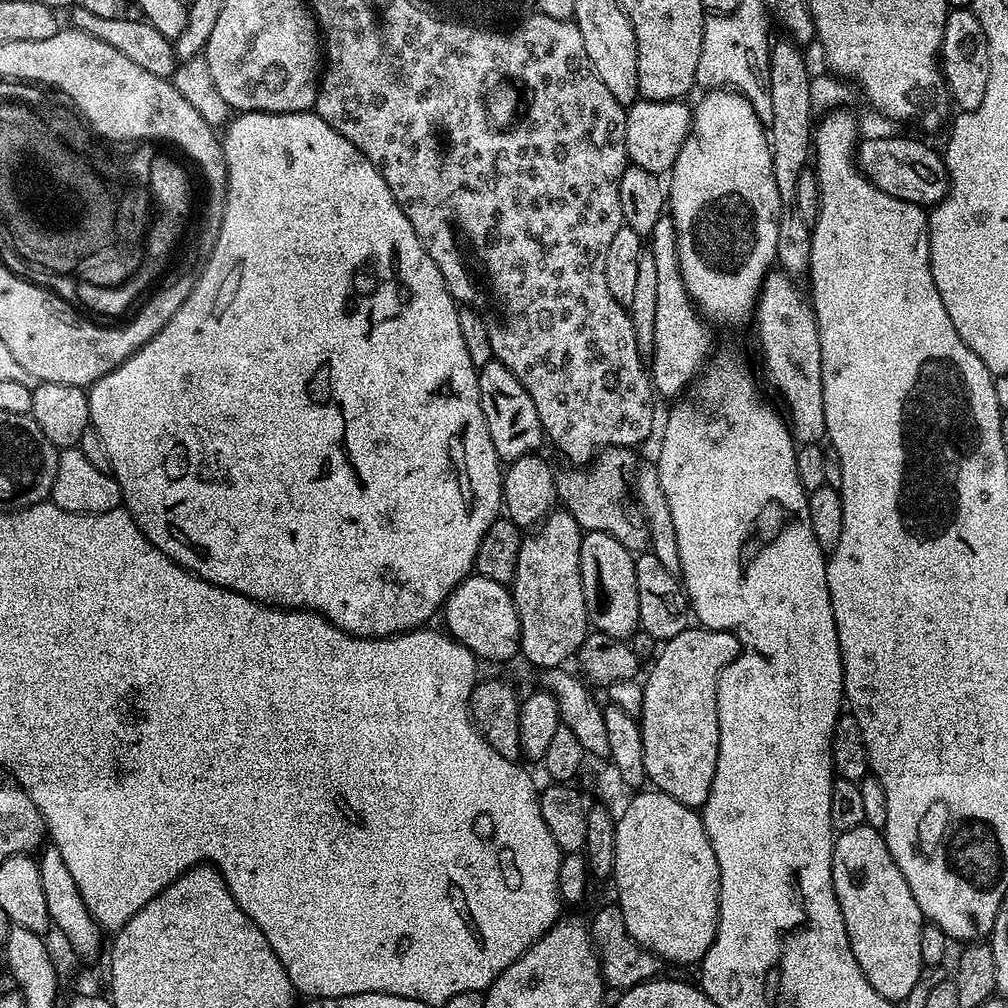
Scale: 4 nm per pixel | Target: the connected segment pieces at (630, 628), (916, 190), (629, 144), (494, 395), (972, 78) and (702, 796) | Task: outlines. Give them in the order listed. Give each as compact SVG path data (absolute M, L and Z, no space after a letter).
M602 531L585 533L580 551L580 573L582 590L586 594L588 623L595 631L610 634L610 638L628 640L640 628L635 565L633 553L628 552L626 546L618 542L618 538L612 538Z
M897 134L890 138L861 139L856 145L854 163L860 173L878 190L921 206L935 206L948 192L948 171L944 157L928 144Z
M640 98L636 103L627 105L626 150L629 161L633 165L657 174L671 173L674 162L678 158L678 150L682 150L682 142L686 142L688 131L692 128L692 108L684 103L683 99Z
M493 358L478 369L478 394L482 402L482 414L490 430L490 442L494 442L496 457L502 462L511 462L523 456L533 455L540 443L545 443L544 427L534 410L534 398L526 394L526 386L506 370L506 366Z
M971 7L951 9L946 18L940 47L940 67L947 95L960 112L973 112L982 106L982 94L986 94L986 78L990 78L990 54L982 22Z
M690 626L674 638L663 641L651 661L648 677L643 677L644 693L639 714L642 734L642 762L645 777L652 780L651 787L664 792L670 798L682 802L688 808L703 809L714 782L714 770L718 766L718 682L720 672L740 655L742 649L733 632L719 632L713 628Z

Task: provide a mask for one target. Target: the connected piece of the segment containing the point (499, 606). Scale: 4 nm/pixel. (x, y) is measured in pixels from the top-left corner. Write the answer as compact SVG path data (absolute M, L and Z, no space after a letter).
M470 574L448 595L442 609L443 627L481 661L508 660L520 651L520 623L512 593L505 585L485 576Z

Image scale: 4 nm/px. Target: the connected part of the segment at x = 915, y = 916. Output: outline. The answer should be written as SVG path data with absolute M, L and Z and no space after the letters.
M861 826L835 837L832 846L832 881L842 918L846 922L850 950L854 950L858 966L862 966L862 974L866 974L866 982L870 982L870 986L874 986L882 998L903 1002L914 987L914 982L918 982L920 969L925 965L920 932L926 921L918 910L918 902L914 902L914 894L910 894L910 886L906 886L906 878L902 878L902 870L898 870L898 862L894 862L883 835L877 829Z

